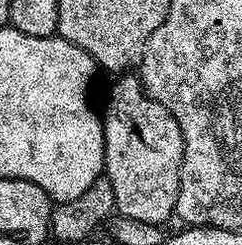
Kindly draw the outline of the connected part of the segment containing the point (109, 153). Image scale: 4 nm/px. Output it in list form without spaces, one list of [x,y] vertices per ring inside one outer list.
[[[124,72],[119,75],[120,78],[108,90],[108,107],[102,110],[102,121],[104,123],[104,172],[103,177],[110,180],[110,184],[114,188],[114,200],[116,201],[116,210],[121,215],[130,220],[142,220],[143,223],[158,225],[163,227],[165,221],[170,219],[176,213],[176,201],[178,200],[178,192],[180,191],[180,165],[182,164],[182,156],[184,155],[184,141],[182,140],[182,128],[178,128],[178,120],[174,120],[174,116],[162,104],[158,104],[158,100],[154,100],[144,91],[139,77],[132,72]]]

